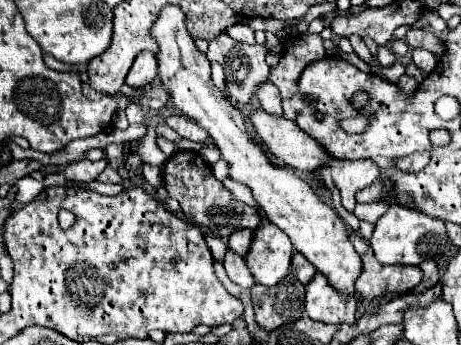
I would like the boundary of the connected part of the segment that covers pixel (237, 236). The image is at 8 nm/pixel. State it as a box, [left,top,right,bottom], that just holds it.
[229,228,253,256]

